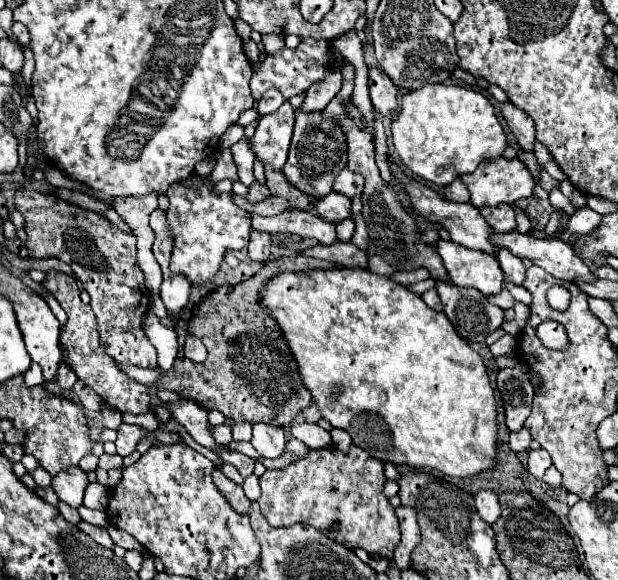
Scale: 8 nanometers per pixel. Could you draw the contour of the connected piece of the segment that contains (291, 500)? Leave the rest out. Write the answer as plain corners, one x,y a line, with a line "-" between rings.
330,446
310,450
306,458
282,470
266,470
260,476
262,494
258,504
270,526
302,522
318,530
330,530
332,524
338,522
338,542
348,548
360,546
368,554
380,554
392,560
392,552
400,542
400,524
392,504
382,492
384,482
384,464
366,450
352,446
350,452
340,452

